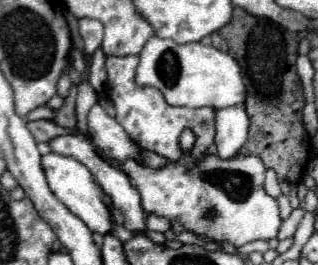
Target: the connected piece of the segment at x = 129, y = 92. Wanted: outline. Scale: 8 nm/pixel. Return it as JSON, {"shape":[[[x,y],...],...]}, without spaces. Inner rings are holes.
{"shape":[[[111,56],[105,62],[107,74],[109,74],[107,94],[115,104],[117,122],[125,128],[129,138],[133,142],[137,142],[141,148],[157,152],[171,162],[179,160],[179,156],[181,156],[181,150],[179,150],[181,130],[191,128],[199,140],[197,148],[195,148],[195,156],[201,158],[207,152],[207,148],[213,144],[213,138],[215,138],[215,122],[213,122],[215,110],[213,108],[173,108],[173,106],[169,106],[159,90],[147,88],[147,86],[137,86],[133,82],[137,62],[139,62],[137,56],[123,56],[123,58]]]}

